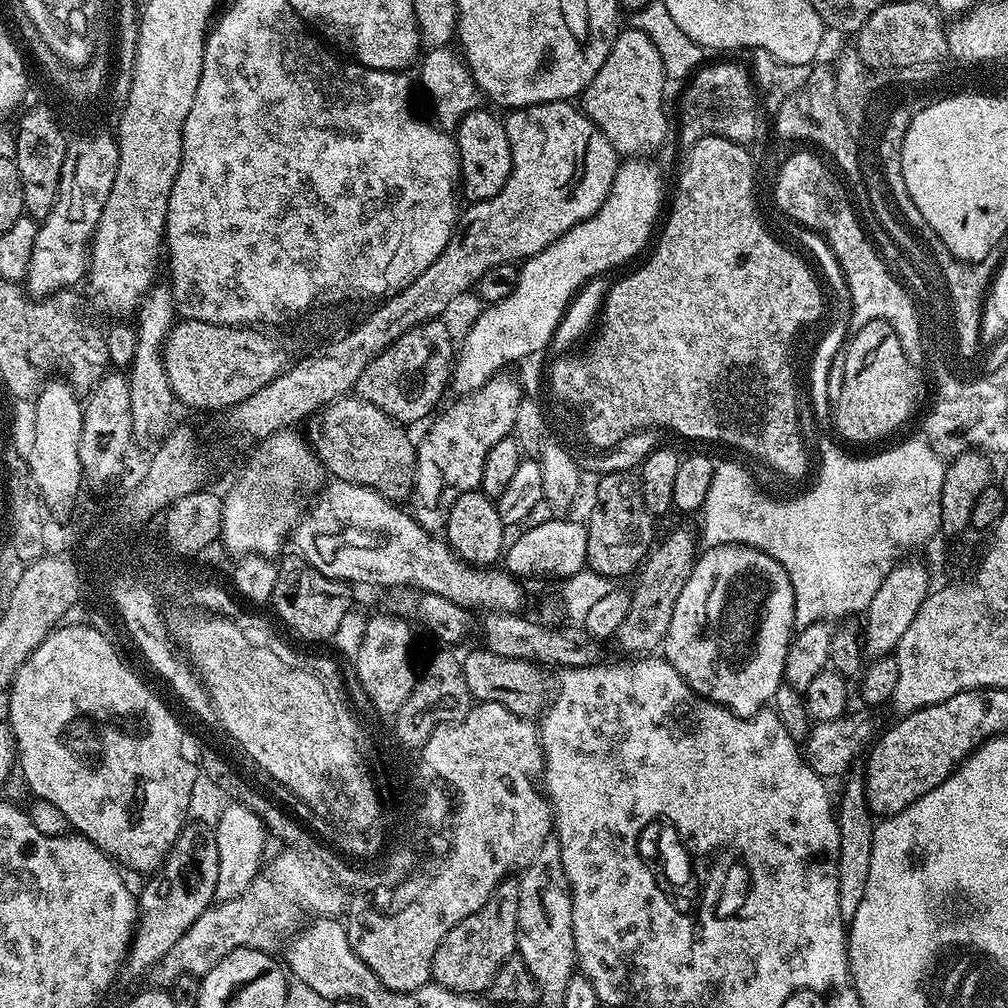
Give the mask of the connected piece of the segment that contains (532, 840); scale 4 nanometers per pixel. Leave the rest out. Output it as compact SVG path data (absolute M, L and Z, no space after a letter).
M476 702L466 718L456 724L438 726L438 730L434 730L434 734L430 734L424 744L422 755L426 767L444 772L444 776L456 784L456 792L460 792L460 812L456 812L456 826L452 830L449 844L452 856L427 869L428 877L424 885L419 885L412 906L407 911L397 913L392 910L386 914L389 916L383 916L372 908L364 908L346 920L354 954L358 954L358 958L370 966L382 986L395 992L415 992L418 986L429 983L434 950L444 935L455 924L489 903L493 899L492 891L499 886L500 879L507 872L515 873L535 858L554 828L552 809L537 784L544 770L544 751L540 748L537 725L531 719L506 710L506 706L498 706L498 702Z

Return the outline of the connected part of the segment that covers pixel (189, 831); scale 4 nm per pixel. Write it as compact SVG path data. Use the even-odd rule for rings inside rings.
M188 822L173 842L166 854L164 863L159 869L147 877L144 889L138 892L138 911L136 913L136 931L132 934L132 944L128 947L126 968L134 975L140 976L144 971L155 969L160 959L178 942L201 914L211 908L215 898L215 886L218 881L218 847L209 829L200 823Z

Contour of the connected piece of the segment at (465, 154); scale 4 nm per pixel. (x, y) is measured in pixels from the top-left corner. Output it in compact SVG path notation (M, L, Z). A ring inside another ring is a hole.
M477 110L463 116L454 133L456 155L460 158L458 184L463 195L465 192L472 202L494 198L494 194L506 186L506 178L510 178L512 169L510 138L506 138L503 119L484 111Z

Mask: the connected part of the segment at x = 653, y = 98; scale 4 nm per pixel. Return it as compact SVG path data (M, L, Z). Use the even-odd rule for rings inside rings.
M628 26L614 38L602 70L594 74L582 93L582 111L614 146L617 157L636 158L664 144L668 136L668 116L664 113L666 77L658 50L642 30Z

